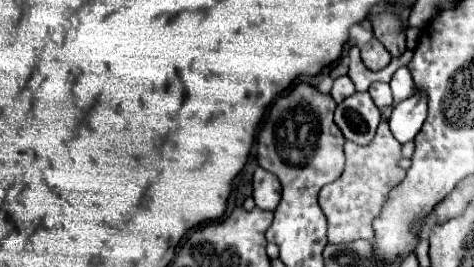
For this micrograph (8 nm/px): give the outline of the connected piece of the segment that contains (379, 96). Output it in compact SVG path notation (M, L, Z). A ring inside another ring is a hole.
M372 83L372 87L368 89L368 93L374 99L374 103L376 103L378 109L392 107L392 103L394 103L394 97L392 97L392 91L390 91L388 83Z

